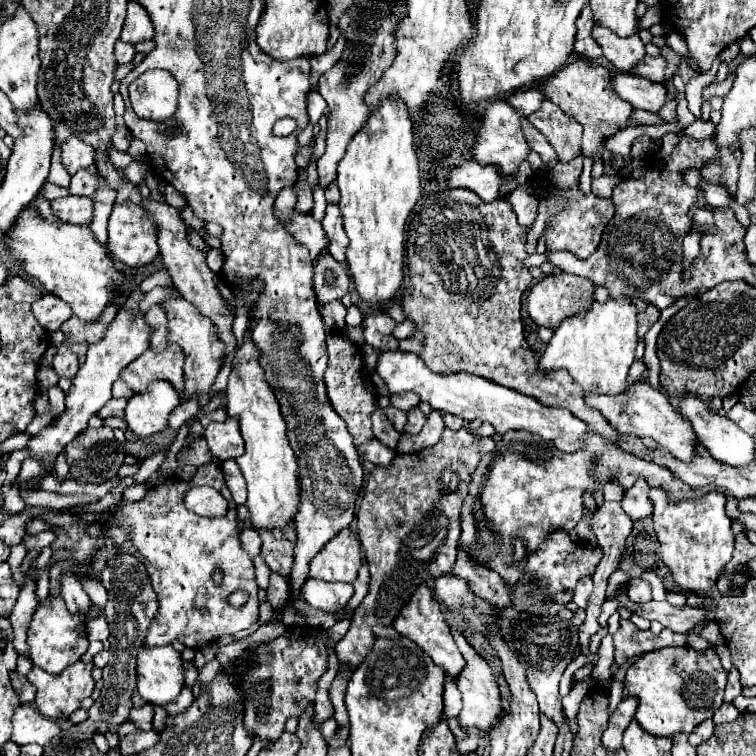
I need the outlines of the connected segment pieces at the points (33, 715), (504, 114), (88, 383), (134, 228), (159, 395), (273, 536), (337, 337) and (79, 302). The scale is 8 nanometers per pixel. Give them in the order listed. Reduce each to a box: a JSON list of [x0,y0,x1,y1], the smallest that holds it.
[[12,704,60,746],[472,100,530,176],[24,292,150,490],[108,200,158,268],[124,380,178,436],[256,528,296,578],[324,330,378,448],[4,208,124,322]]

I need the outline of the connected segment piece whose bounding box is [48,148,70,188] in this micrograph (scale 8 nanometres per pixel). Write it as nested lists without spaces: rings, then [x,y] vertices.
[[[54,148],[52,168],[50,168],[50,174],[48,174],[48,182],[56,184],[56,186],[62,186],[62,188],[68,188],[68,184],[70,184],[70,174],[60,164],[60,148]]]

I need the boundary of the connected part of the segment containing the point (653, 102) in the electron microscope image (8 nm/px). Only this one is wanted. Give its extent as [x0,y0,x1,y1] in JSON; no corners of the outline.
[610,70,666,112]

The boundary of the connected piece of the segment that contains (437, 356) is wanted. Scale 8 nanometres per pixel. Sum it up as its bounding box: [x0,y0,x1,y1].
[402,188,620,438]

